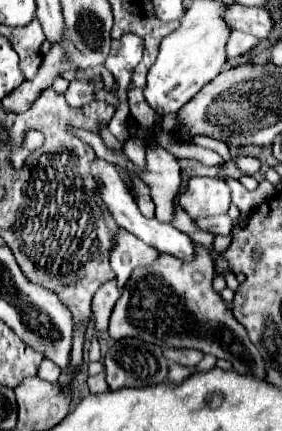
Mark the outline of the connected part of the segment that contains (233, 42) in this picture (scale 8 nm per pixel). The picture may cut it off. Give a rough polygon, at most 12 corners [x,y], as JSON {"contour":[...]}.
{"contour":[[231,30],[227,56],[241,56],[257,46],[257,38]]}

